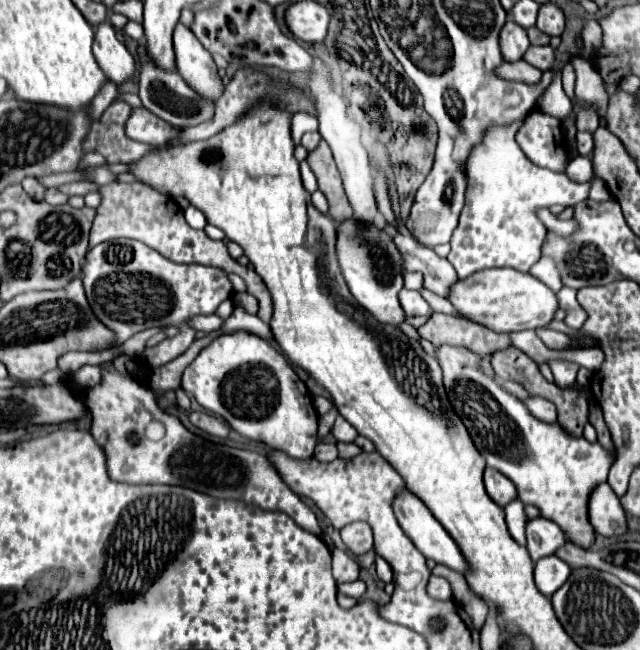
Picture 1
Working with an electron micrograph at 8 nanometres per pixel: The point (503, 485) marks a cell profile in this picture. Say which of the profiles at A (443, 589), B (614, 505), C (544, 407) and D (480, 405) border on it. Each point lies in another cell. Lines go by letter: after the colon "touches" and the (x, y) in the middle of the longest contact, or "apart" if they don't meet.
A: apart
B: apart
C: apart
D: touches (506, 476)

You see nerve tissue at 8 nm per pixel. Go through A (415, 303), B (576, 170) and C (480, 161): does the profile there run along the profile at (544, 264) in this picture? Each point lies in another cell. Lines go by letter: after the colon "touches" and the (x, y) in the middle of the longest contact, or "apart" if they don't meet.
A: apart
B: apart
C: touches (534, 263)

